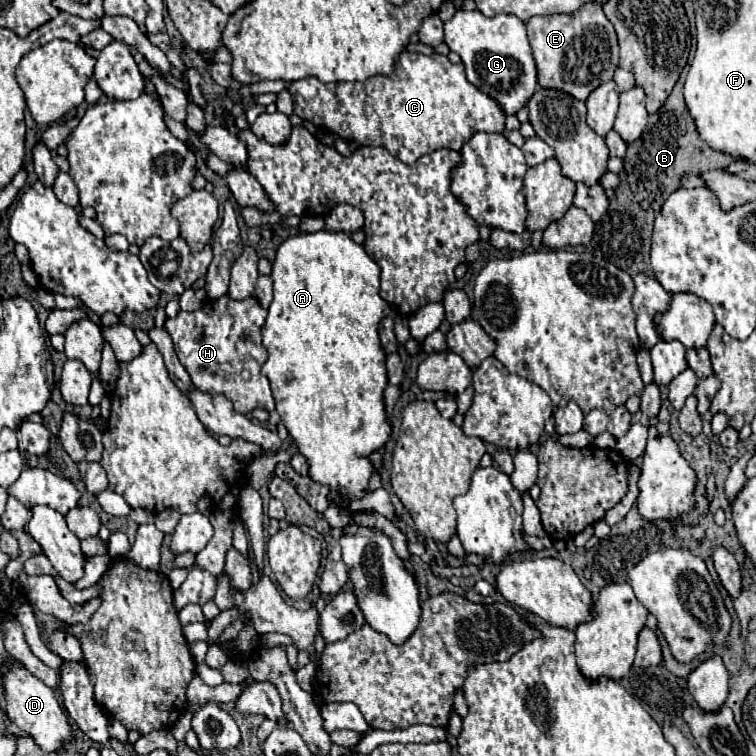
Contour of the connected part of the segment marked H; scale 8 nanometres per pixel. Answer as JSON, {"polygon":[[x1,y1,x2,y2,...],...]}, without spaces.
{"polygon":[[224,295,216,301,206,301,198,311,180,311,174,321,166,319,164,327,170,333,174,351,192,377,196,389,204,389,204,393,212,393,212,397,228,397,234,409,246,415,258,407,274,411,270,381,260,371,268,357,262,347,262,327,266,315,268,311,254,297,236,301]]}

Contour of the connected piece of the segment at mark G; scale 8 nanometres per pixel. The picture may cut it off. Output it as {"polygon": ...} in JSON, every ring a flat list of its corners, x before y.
{"polygon":[[458,9,456,15,444,23,444,43,462,57,468,81,494,97,506,115,514,115,534,95,538,87,536,65,526,37,526,25,518,17,494,15,490,19,480,11]]}

